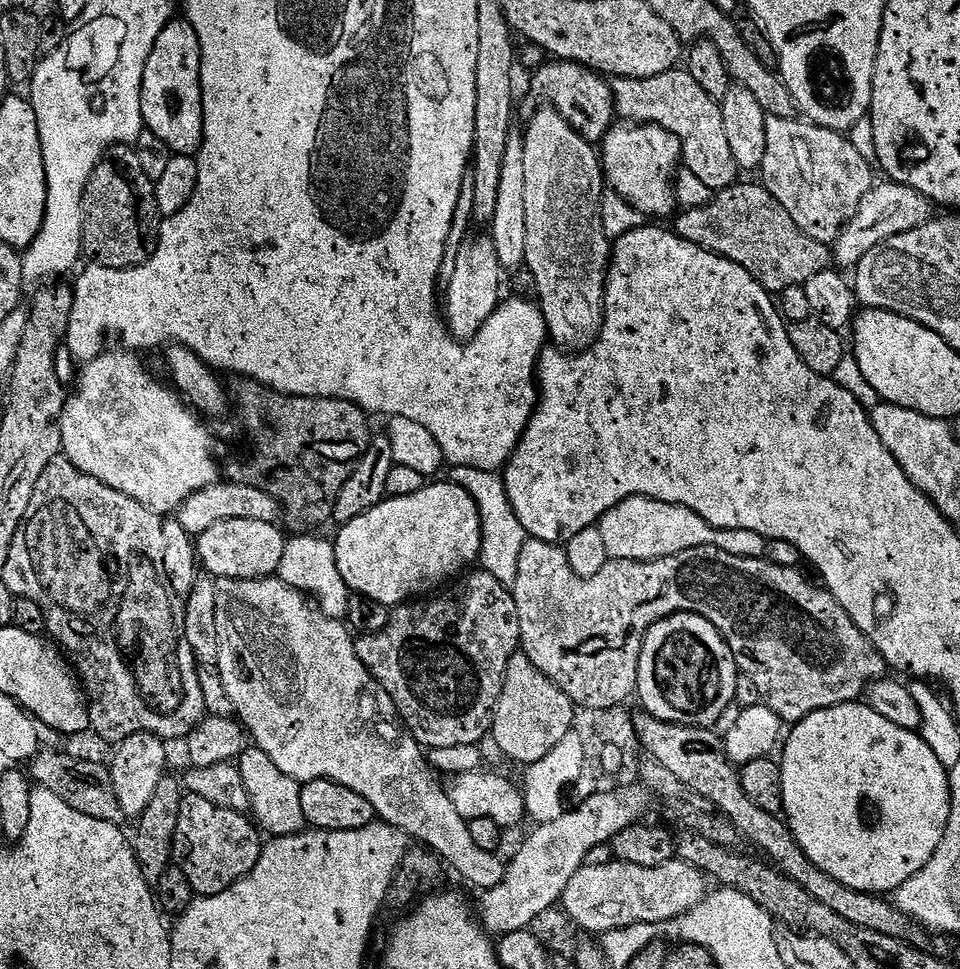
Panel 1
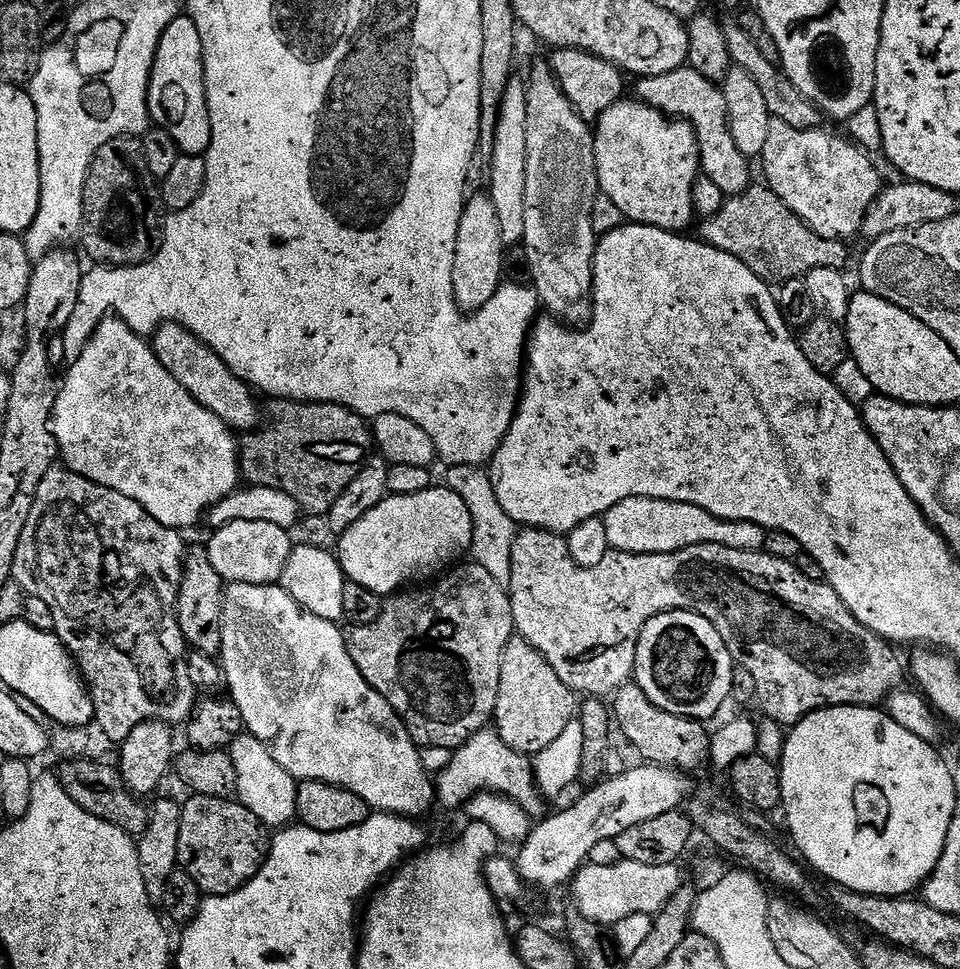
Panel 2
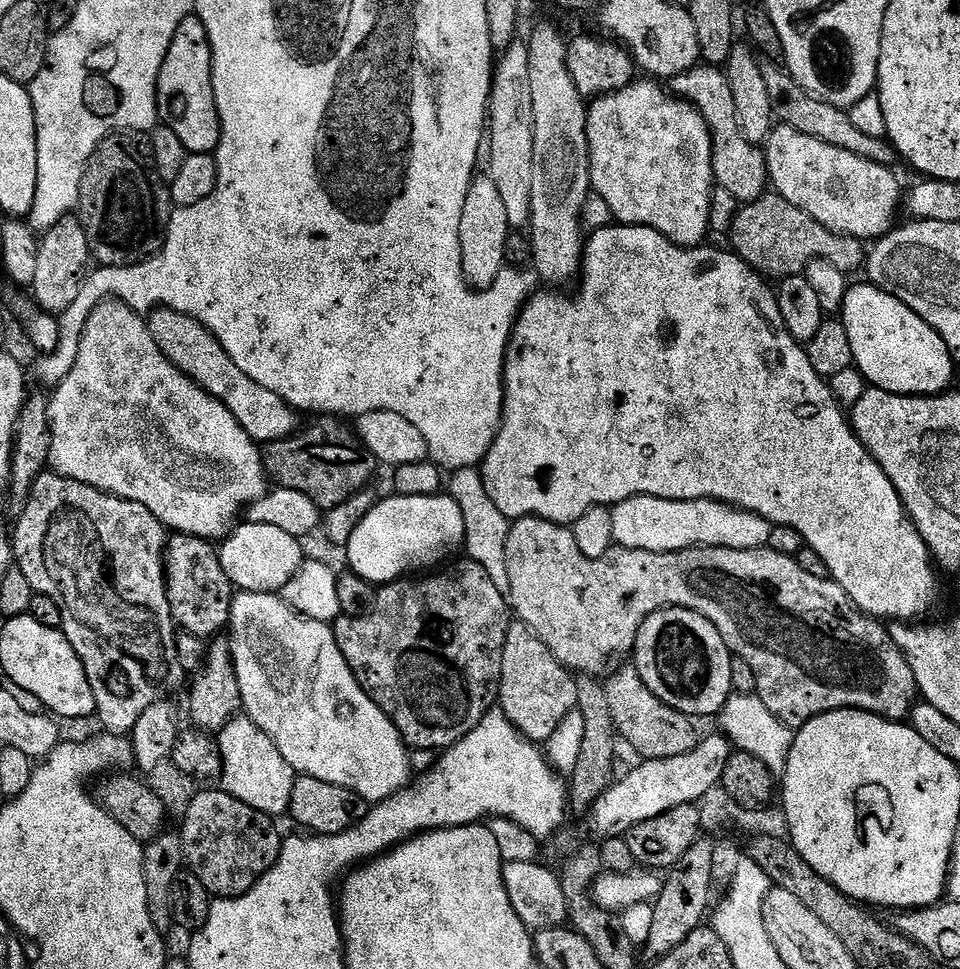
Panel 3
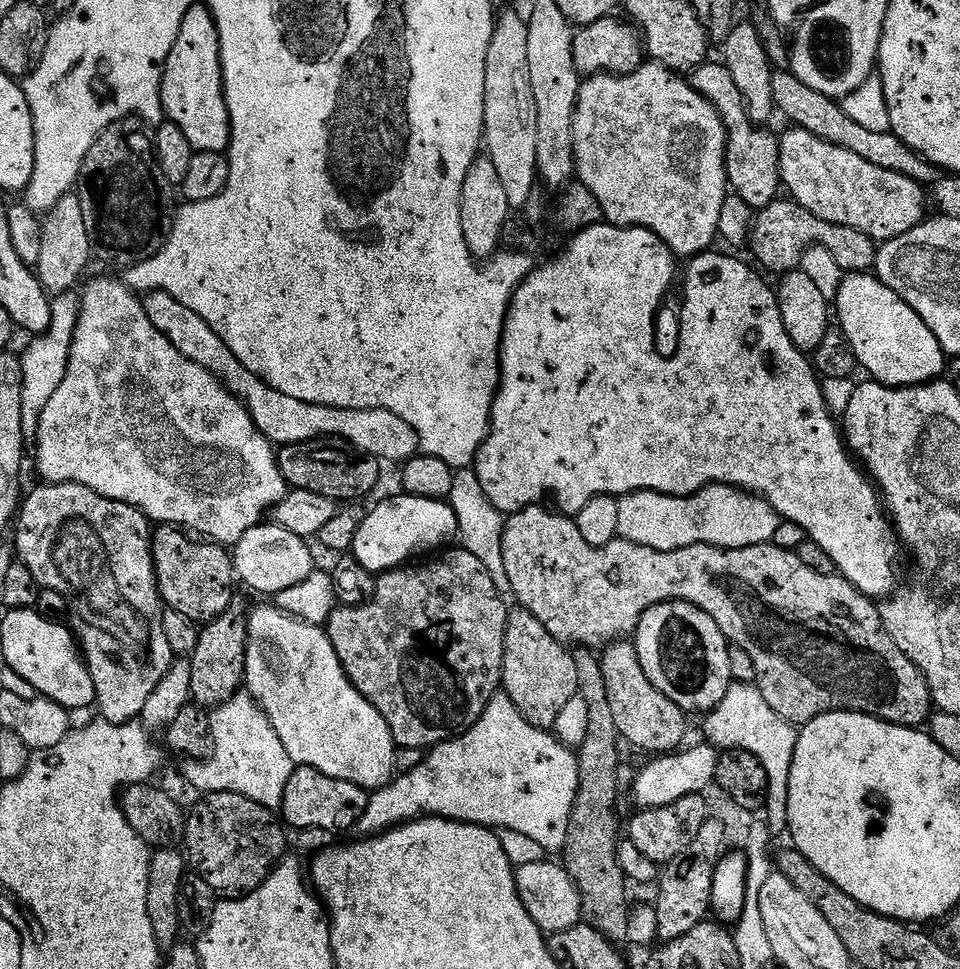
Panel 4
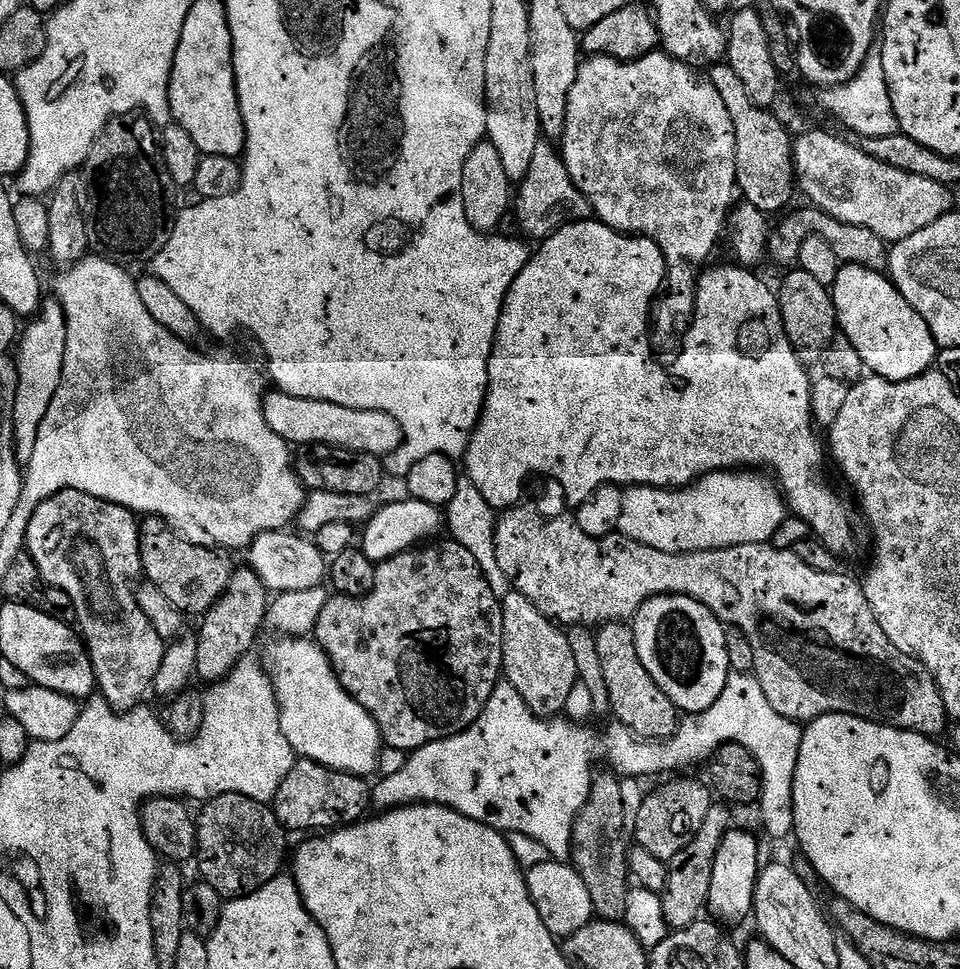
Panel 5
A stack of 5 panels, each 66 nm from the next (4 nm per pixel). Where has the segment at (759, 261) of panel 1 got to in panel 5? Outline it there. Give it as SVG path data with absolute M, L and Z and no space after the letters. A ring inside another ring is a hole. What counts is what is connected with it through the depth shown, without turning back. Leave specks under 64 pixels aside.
M804 206L801 212L789 211L780 225L771 229L768 238L768 256L776 264L795 265L800 259L800 247L807 236L817 236L834 250L841 265L853 264L869 268L875 272L884 272L888 267L889 245L874 230L866 230L866 226L854 226L846 222L838 222L838 218L827 216L819 208Z

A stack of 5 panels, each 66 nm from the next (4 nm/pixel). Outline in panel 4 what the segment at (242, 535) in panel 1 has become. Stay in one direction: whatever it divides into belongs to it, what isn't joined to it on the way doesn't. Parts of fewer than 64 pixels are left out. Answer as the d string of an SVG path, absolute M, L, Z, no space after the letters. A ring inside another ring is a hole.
M275 522L252 527L233 547L233 564L242 584L256 592L275 596L282 590L304 582L316 570L309 544L303 537L290 533Z

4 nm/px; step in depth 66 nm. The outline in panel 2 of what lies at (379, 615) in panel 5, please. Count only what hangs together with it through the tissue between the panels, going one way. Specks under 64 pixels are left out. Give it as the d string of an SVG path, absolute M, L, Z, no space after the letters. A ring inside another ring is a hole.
M475 562L464 563L457 563L455 567L445 571L439 579L427 586L412 586L387 597L384 600L384 612L378 614L376 622L368 626L352 626L346 632L348 653L350 658L354 658L354 666L358 666L358 674L362 674L362 678L366 678L368 685L378 690L382 698L386 698L386 702L396 713L397 720L403 722L404 729L411 734L412 740L420 748L446 747L453 750L461 748L471 736L485 731L493 723L498 702L498 682L502 678L502 654L516 632L514 610L512 600L508 597L508 590L498 586L498 582L494 582L494 578L489 572L482 570L482 566L478 566Z

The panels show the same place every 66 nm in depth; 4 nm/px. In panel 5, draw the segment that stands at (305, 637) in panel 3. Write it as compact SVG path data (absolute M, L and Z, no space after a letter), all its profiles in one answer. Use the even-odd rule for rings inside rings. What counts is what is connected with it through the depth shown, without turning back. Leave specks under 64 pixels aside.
M276 638L262 655L266 671L276 687L280 703L280 725L286 742L297 757L313 760L336 772L371 777L379 766L382 749L374 718L341 686L328 655L312 638Z

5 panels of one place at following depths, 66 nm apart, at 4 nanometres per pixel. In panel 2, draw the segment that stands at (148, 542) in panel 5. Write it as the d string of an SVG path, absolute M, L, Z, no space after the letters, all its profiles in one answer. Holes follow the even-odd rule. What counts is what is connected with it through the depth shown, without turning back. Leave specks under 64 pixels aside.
M189 547L184 557L184 577L180 583L180 593L176 603L178 626L189 649L213 658L219 657L222 646L222 610L226 581L219 576L210 560L207 547Z

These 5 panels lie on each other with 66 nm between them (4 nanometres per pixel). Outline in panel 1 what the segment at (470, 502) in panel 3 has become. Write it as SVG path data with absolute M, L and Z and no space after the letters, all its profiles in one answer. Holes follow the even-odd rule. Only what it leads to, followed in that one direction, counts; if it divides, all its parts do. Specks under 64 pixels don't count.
M455 466L451 471L451 483L462 486L462 490L466 490L466 494L470 494L470 498L474 498L478 508L480 529L482 530L478 557L479 567L485 572L494 574L494 578L498 578L498 582L510 586L518 578L518 557L522 554L522 546L530 537L524 531L522 522L518 522L518 514L514 514L514 506L510 506L503 475L478 470L474 466Z

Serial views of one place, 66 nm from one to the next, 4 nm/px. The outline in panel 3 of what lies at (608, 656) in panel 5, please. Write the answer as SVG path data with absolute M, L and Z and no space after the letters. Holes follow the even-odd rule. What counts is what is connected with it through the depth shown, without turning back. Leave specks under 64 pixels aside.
M628 662L625 668L619 668L609 671L603 681L617 736L626 738L645 760L678 758L678 754L689 752L698 743L696 728L692 725L695 723L678 710L666 706L666 702L662 702L646 682L642 682L635 663Z

